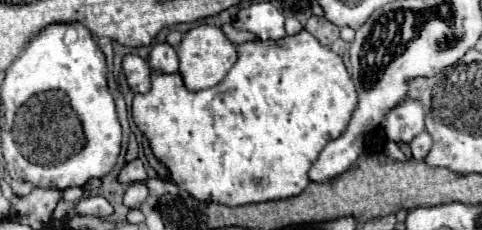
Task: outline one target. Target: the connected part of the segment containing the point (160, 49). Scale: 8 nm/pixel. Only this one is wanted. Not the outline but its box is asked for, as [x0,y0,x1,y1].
[150,43,178,73]

